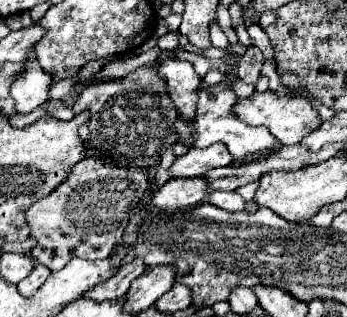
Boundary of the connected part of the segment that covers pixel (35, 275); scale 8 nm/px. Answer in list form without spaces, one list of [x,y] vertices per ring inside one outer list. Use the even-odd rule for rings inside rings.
[[[37,264],[37,266],[29,272],[29,276],[17,284],[19,292],[23,292],[23,296],[31,296],[31,294],[47,280],[49,274],[51,274],[49,268],[43,268],[41,264]]]

